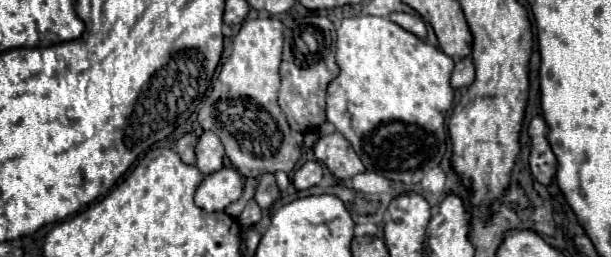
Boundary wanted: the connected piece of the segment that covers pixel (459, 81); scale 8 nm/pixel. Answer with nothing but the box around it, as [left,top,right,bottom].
[452,57,474,89]

